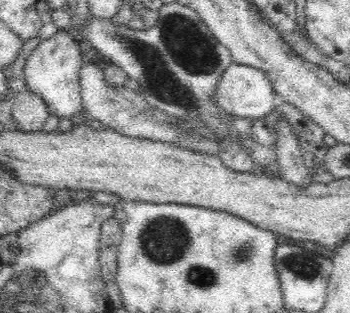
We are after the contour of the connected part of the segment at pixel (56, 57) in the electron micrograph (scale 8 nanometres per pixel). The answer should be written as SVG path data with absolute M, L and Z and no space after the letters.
M59 29L51 38L38 44L25 62L26 90L38 95L46 104L49 115L56 116L60 121L70 121L77 114L85 115L79 83L79 72L84 61L80 56L77 38L72 30Z

